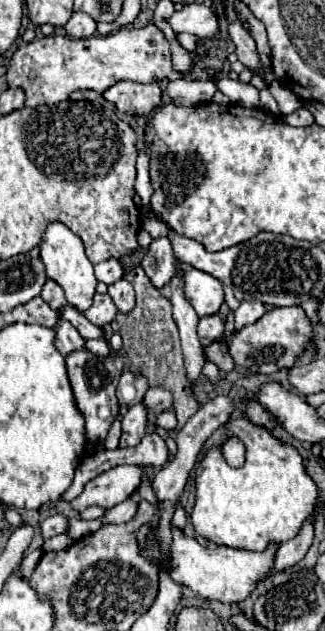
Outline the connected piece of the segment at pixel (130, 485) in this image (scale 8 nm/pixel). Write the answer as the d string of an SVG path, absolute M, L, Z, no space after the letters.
M115 466L103 474L99 474L95 480L87 482L83 492L71 500L73 510L81 512L87 506L101 506L101 508L113 508L119 502L127 500L131 492L135 492L141 484L141 478L147 474L145 466Z

